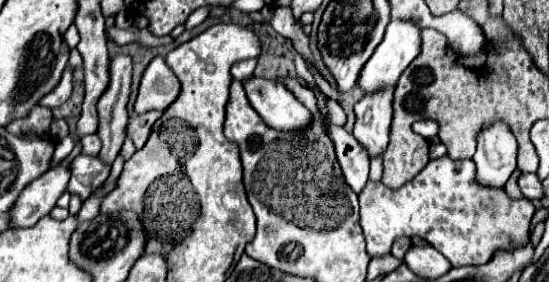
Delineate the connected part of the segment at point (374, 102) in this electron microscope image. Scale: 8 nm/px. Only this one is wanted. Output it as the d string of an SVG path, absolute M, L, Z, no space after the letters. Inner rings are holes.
M393 87L389 91L377 91L377 95L365 95L355 105L355 139L363 145L369 157L383 155L389 143L389 127L391 127L391 101Z

